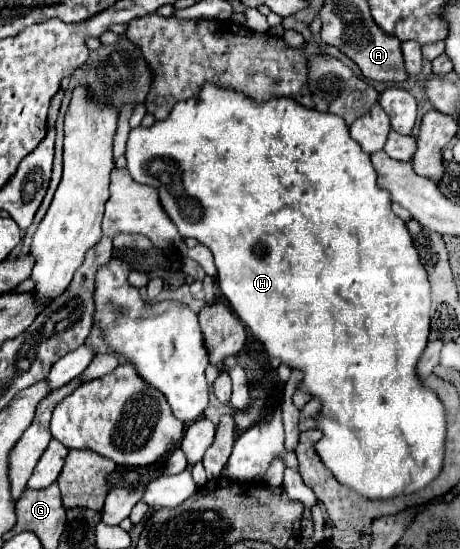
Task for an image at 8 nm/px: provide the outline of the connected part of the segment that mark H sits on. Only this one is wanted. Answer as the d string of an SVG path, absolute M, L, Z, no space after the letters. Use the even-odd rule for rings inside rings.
M206 84L200 90L198 102L194 98L178 102L166 120L154 122L152 126L138 126L130 132L126 146L128 172L138 184L146 184L158 190L160 204L168 218L176 224L182 238L192 236L214 254L218 268L218 286L238 318L252 330L252 334L264 344L266 352L272 358L280 358L304 372L304 380L298 388L310 392L312 396L322 398L318 430L324 432L322 440L316 442L316 452L322 462L334 472L338 482L350 486L352 490L366 494L370 500L386 500L396 494L414 494L428 486L436 474L440 474L444 460L444 406L424 388L416 376L416 360L426 348L428 330L430 330L430 284L426 270L420 264L420 256L412 244L406 224L390 210L390 194L376 184L376 170L370 162L370 156L362 152L360 144L348 134L344 120L334 114L324 114L308 110L292 98L272 98L268 102L256 104L252 98L236 92L232 88L222 88L216 84ZM256 248L262 248L262 256L256 254Z

